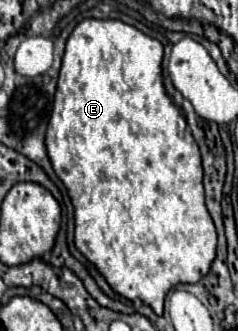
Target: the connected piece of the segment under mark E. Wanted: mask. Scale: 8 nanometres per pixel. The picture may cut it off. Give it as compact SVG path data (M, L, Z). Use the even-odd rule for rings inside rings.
M85 19L81 21L73 33L67 39L57 91L55 91L55 103L53 113L47 125L45 135L45 147L47 155L51 159L51 165L55 169L55 175L63 181L69 199L73 203L75 213L75 247L81 255L91 261L97 271L105 277L105 281L111 285L111 289L125 299L141 299L145 305L149 305L157 315L163 315L163 301L165 295L179 283L197 283L201 277L205 277L211 269L211 263L217 257L217 233L215 225L205 209L205 191L203 191L203 167L201 167L201 153L199 147L191 135L191 129L187 127L185 117L175 107L175 103L169 99L163 87L161 79L161 59L163 59L163 45L157 39L151 39L149 35L141 33L133 25L127 25L119 19Z

